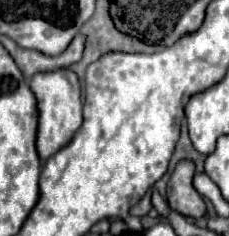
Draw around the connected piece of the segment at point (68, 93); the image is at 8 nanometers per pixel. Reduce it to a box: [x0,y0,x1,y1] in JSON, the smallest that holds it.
[29,68,83,160]

